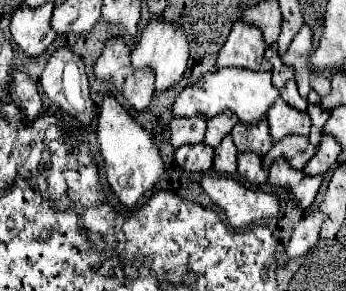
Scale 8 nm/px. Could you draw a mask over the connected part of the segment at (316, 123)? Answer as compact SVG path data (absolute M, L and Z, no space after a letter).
M312 91L308 95L308 115L312 119L312 131L310 131L310 137L308 139L310 139L310 143L314 147L318 147L320 137L322 137L322 127L324 127L326 119L330 117L330 113L320 107L320 95L316 91Z

